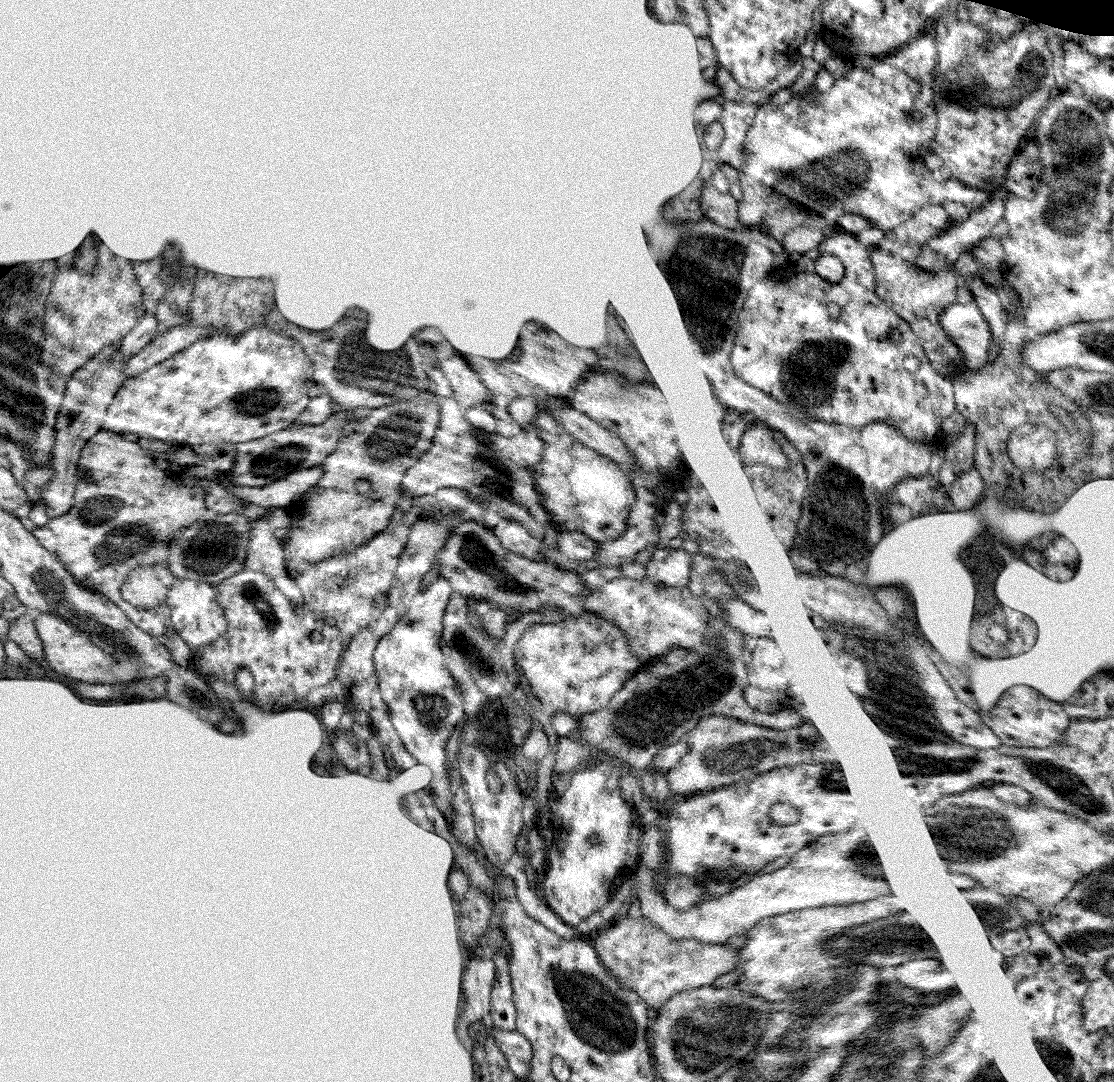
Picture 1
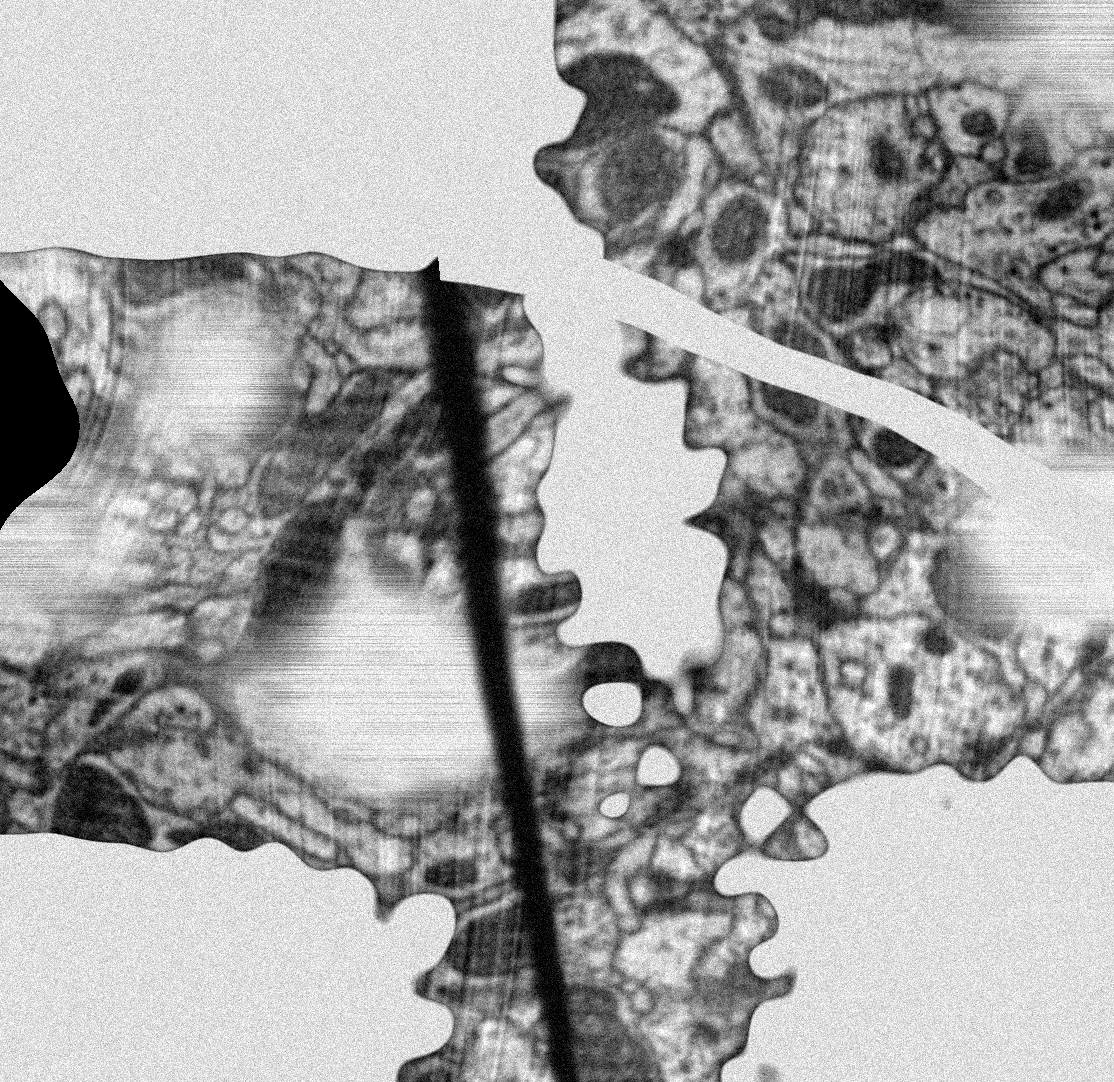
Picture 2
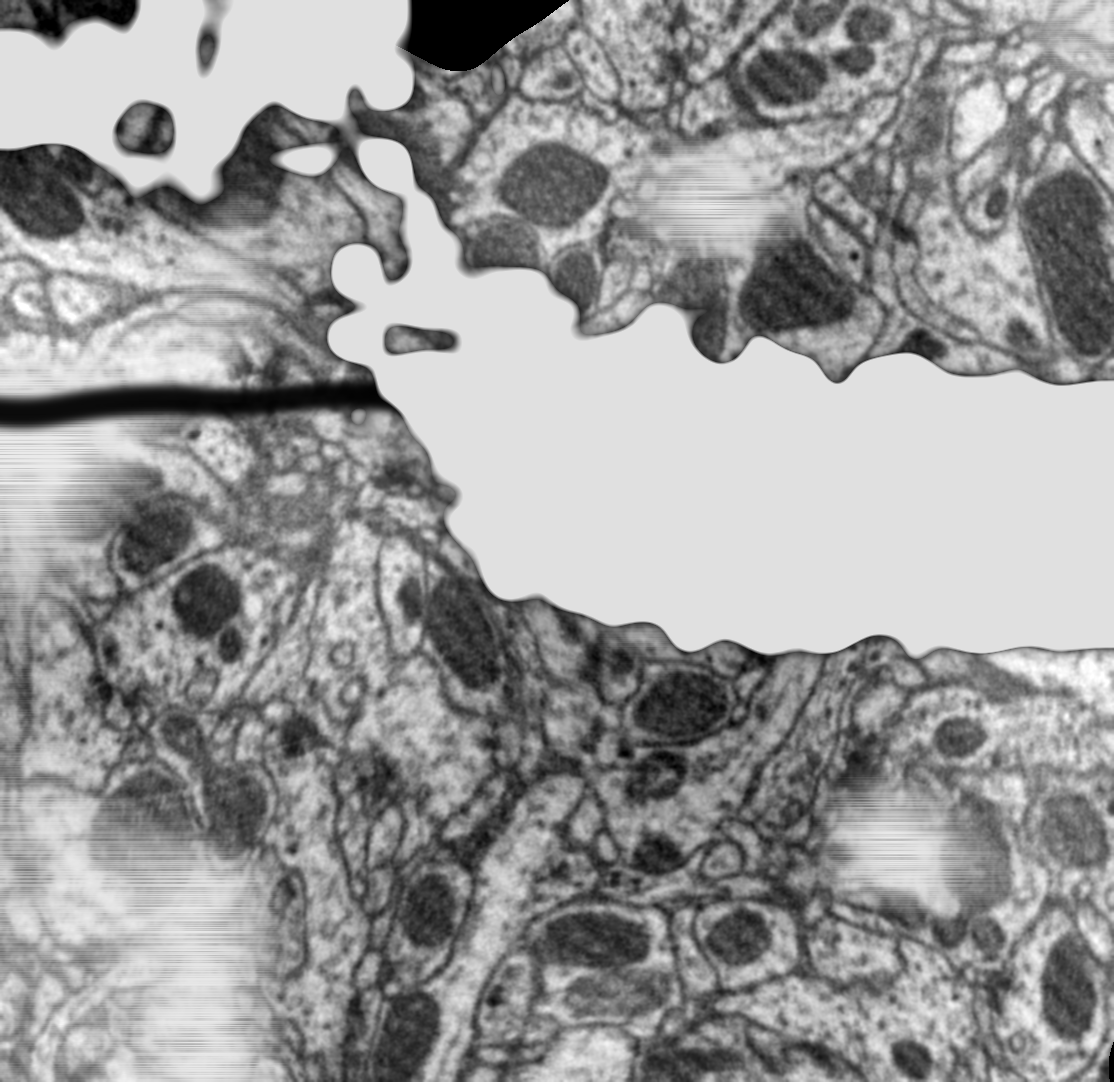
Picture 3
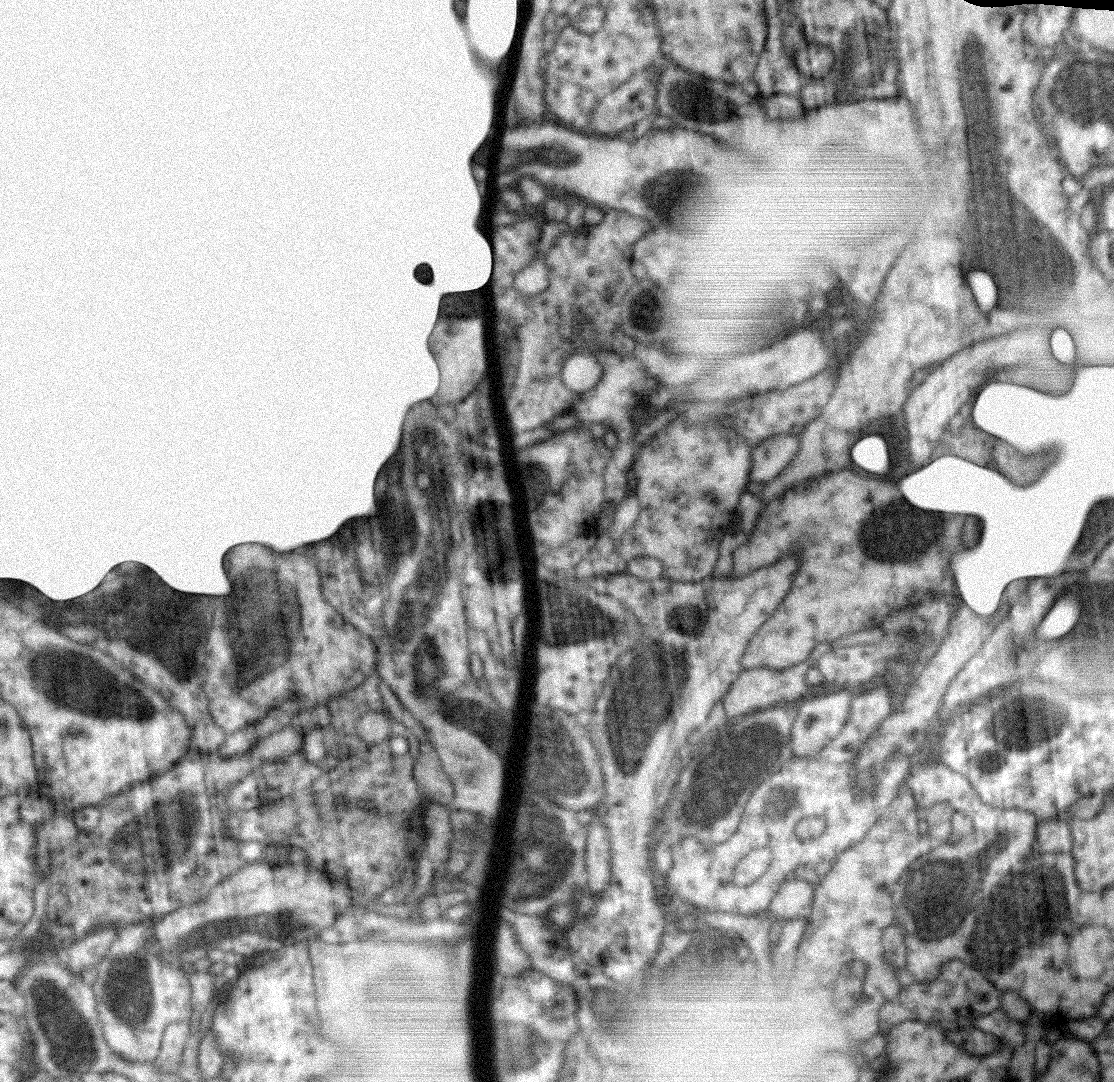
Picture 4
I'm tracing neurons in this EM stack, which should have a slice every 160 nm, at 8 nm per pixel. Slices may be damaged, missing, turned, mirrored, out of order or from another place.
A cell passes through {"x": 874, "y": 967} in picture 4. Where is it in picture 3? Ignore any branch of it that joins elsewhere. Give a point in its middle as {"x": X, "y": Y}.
{"x": 321, "y": 1000}

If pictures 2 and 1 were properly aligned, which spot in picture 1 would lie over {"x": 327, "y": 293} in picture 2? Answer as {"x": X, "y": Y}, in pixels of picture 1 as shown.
{"x": 957, "y": 386}

